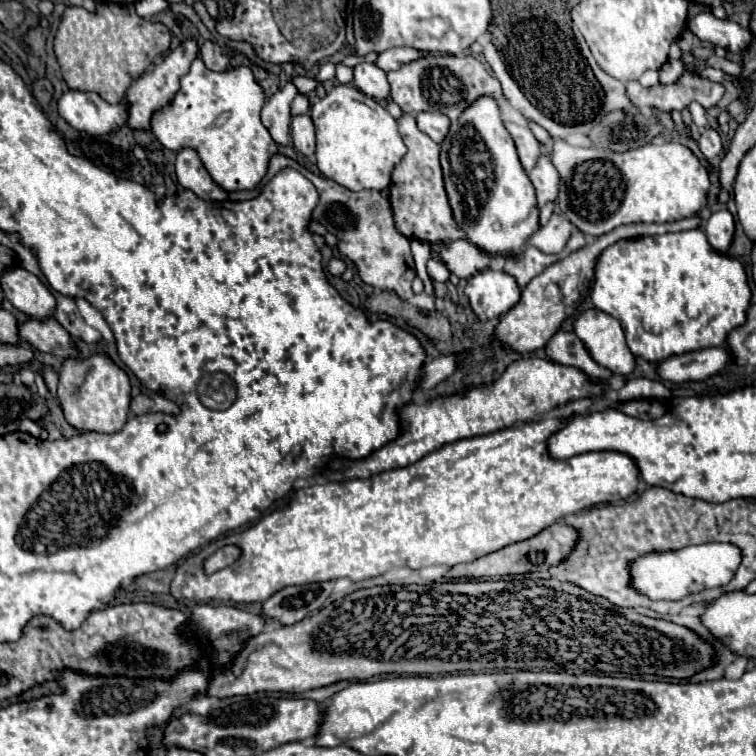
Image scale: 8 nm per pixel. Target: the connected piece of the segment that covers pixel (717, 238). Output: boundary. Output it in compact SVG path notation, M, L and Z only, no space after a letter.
M719 210L719 212L711 214L711 218L705 224L707 240L717 252L729 250L729 244L733 240L733 232L735 232L735 222L733 222L733 216L729 210Z

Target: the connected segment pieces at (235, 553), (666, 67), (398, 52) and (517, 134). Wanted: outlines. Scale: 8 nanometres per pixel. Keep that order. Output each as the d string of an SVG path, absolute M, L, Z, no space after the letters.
M223 546L223 548L217 548L205 562L203 562L203 572L207 574L213 574L225 566L231 566L235 560L239 560L241 556L241 550L239 546Z
M681 60L666 62L659 69L659 80L661 83L673 83L685 73L685 67Z
M401 46L401 48L391 48L387 52L383 52L377 60L377 66L383 68L385 72L389 70L399 70L401 66L413 62L413 60L419 60L427 56L425 50L417 50L417 48L409 48L409 46Z
M505 122L505 128L515 142L515 148L517 148L517 154L519 154L519 160L521 160L523 168L529 172L537 162L537 154L541 154L539 140L533 136L533 132L525 124Z

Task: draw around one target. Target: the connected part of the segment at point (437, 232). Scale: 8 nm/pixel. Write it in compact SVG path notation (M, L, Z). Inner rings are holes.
M403 114L397 124L407 146L407 154L395 166L389 184L389 202L397 230L407 238L417 238L423 242L461 238L461 230L457 230L457 224L453 222L453 214L449 210L449 200L445 198L443 174L439 166L439 144L435 144L417 128L413 114Z

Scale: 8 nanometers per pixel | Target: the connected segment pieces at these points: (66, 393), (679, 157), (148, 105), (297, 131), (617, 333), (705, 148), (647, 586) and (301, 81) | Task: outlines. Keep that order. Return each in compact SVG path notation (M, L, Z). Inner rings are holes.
M93 354L91 358L67 358L59 370L57 396L67 422L79 432L119 432L125 426L129 414L129 376L107 354Z
M662 136L654 138L643 148L629 150L625 154L613 154L599 148L575 148L561 138L555 138L551 158L561 176L557 204L579 230L573 230L567 246L559 254L545 254L535 246L525 246L521 254L509 258L503 272L513 276L519 288L527 286L547 266L583 248L583 234L603 236L621 224L665 224L695 216L705 208L711 188L709 174L691 148L679 142L665 141Z
M185 40L181 42L175 50L171 50L157 68L149 68L145 74L141 74L131 88L127 90L127 98L129 98L129 126L137 128L137 130L147 130L149 128L149 114L153 114L153 110L157 110L157 106L165 106L165 102L169 102L169 98L173 98L173 94L177 92L177 82L181 78L181 74L185 74L185 70L189 70L191 62L197 58L199 54L199 46L195 40Z
M307 114L293 116L293 120L291 120L291 140L303 156L315 154L315 126L313 126L311 116L307 116Z
M585 310L573 320L573 332L583 342L591 358L609 368L613 374L631 374L635 368L635 356L627 348L621 324L597 310Z
M707 128L701 134L701 138L697 140L697 144L699 144L699 150L703 152L703 156L707 160L713 160L713 158L717 158L723 152L723 142L721 142L717 130L713 130L713 128Z
M699 544L681 550L649 552L629 562L631 586L651 600L683 600L705 588L721 588L731 582L741 564L741 550L735 544Z
M297 76L297 78L293 80L293 84L297 86L297 90L299 90L301 94L309 94L311 90L315 90L315 88L319 86L319 82L317 82L315 78L305 78L305 76Z

